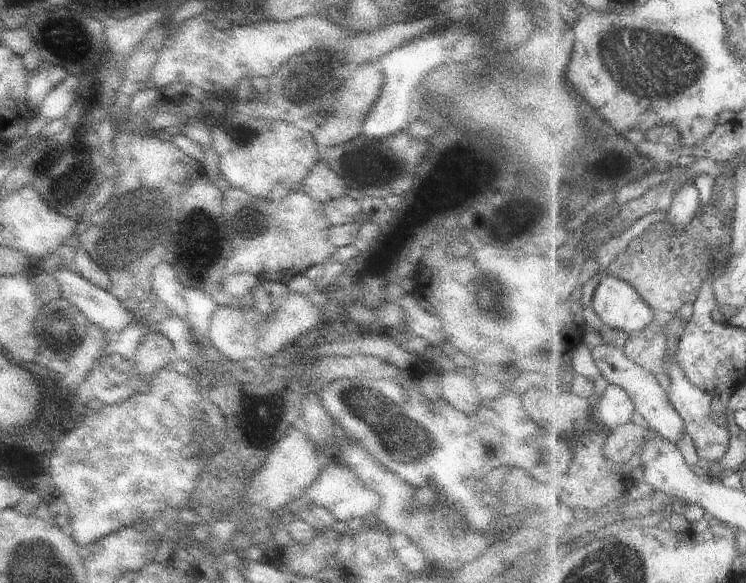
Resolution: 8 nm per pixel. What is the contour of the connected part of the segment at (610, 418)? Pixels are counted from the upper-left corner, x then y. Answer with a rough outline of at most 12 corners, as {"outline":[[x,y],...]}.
{"outline":[[610,384],[596,402],[596,422],[613,431],[632,422],[636,402]]}

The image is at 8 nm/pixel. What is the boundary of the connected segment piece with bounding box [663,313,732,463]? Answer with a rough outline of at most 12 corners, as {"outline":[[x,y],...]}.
{"outline":[[675,314],[668,334],[668,394],[700,459],[720,461],[730,430],[714,422],[713,394],[678,364],[689,322]]}

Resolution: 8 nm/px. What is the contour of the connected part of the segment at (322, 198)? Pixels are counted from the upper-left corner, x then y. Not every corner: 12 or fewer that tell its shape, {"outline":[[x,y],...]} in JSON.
{"outline":[[320,159],[304,180],[308,196],[326,204],[350,186]]}

